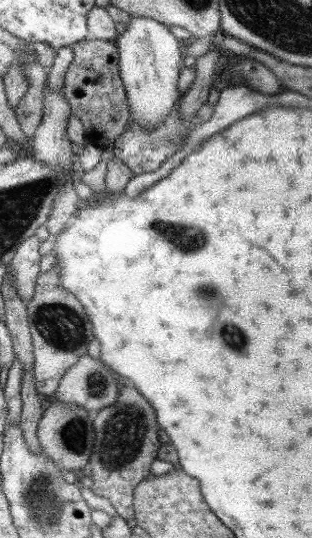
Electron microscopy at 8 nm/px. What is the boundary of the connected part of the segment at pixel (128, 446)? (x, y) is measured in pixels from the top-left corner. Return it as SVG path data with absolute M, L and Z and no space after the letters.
M123 388L121 400L98 411L96 420L97 440L88 466L92 471L91 490L97 496L107 498L126 521L136 516L135 490L143 479L149 478L151 463L157 459L157 450L161 446L157 436L155 410L151 404L135 390Z

